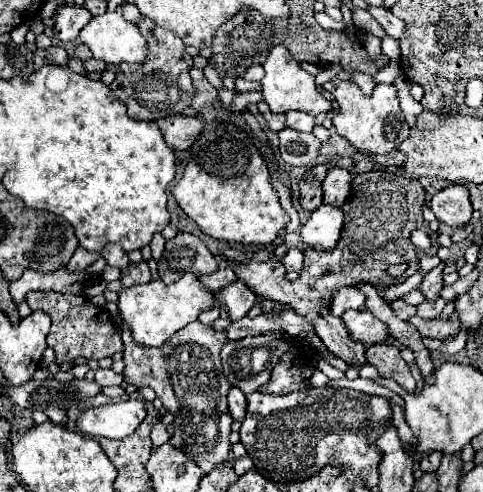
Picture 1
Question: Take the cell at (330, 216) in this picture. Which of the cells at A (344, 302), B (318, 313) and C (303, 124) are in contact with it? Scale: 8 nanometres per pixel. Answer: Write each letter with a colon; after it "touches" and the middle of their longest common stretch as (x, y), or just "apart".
A: apart
B: touches (323, 250)
C: apart

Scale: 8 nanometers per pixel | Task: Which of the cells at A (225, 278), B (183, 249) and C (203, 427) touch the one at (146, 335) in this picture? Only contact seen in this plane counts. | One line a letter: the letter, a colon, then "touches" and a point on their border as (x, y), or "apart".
A: touches (205, 285)
B: touches (178, 278)
C: touches (154, 346)

